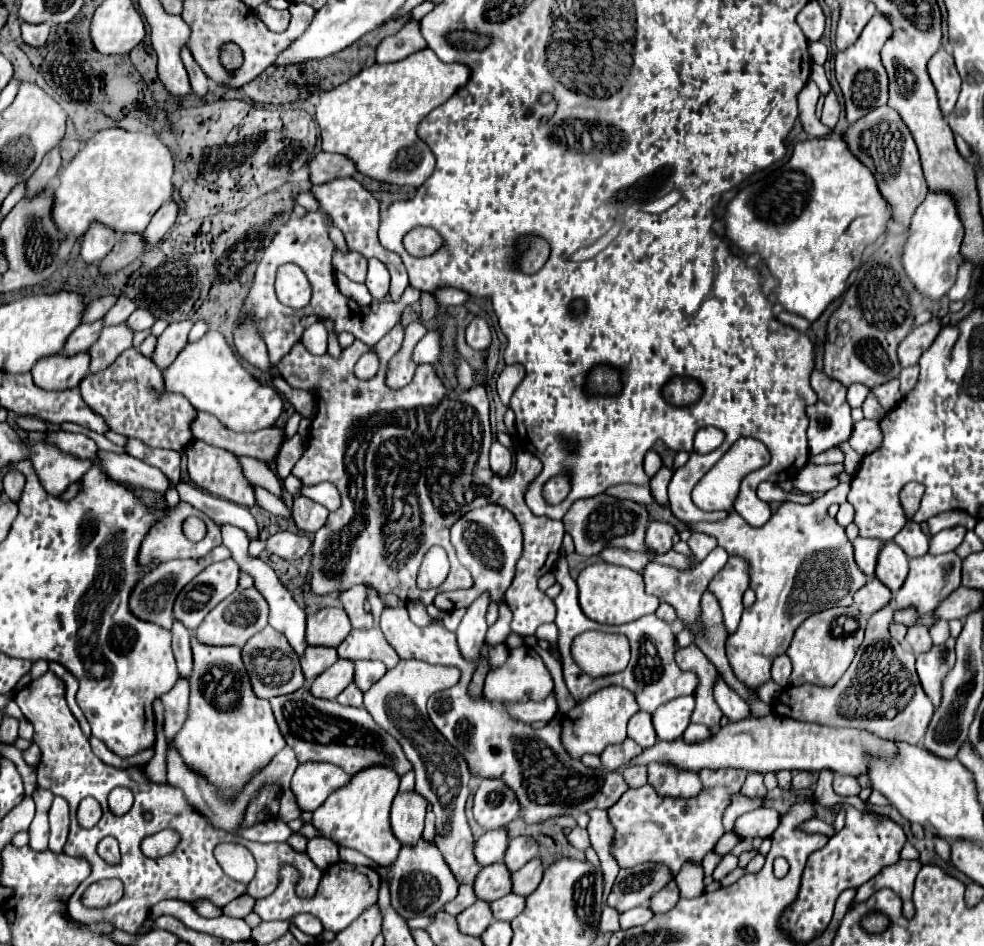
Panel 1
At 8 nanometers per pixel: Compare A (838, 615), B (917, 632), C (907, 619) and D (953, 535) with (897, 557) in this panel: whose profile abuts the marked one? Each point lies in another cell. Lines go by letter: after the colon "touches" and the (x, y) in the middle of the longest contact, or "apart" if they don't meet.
A: apart
B: apart
C: apart
D: apart

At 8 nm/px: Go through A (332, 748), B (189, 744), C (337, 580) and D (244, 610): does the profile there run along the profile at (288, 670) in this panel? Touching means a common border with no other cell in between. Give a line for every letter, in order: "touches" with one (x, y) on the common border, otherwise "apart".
A: touches (286, 694)
B: touches (249, 678)
C: apart
D: touches (255, 635)

